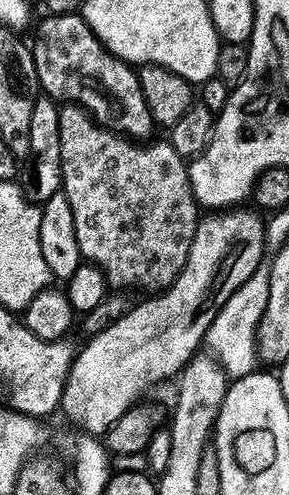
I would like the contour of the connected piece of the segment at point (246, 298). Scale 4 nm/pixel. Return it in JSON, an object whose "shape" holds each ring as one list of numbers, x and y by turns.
{"shape":[[257,270,228,297,227,303,216,313,215,320,206,333,205,346,209,354,218,360,218,364,222,366,227,376,250,375,259,366,258,326,268,305,269,284,269,274,265,270]]}

